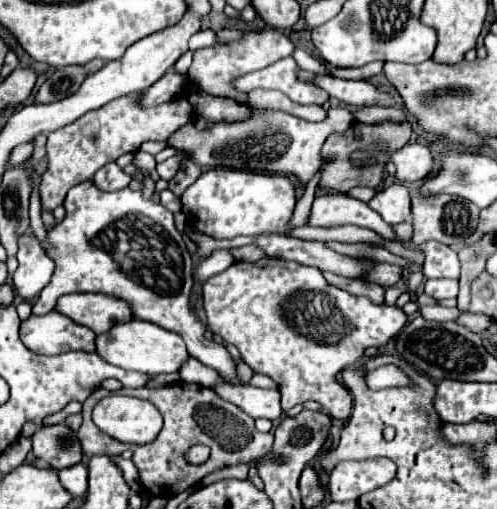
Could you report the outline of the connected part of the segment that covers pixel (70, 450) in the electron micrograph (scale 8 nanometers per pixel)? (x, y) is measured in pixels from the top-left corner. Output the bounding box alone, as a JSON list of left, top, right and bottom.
[32,423,84,469]

